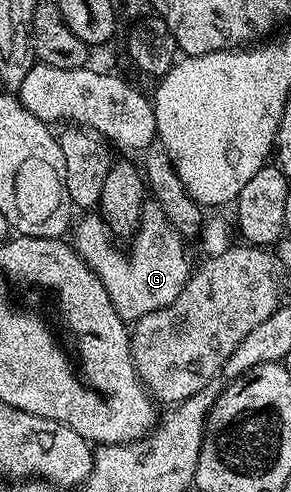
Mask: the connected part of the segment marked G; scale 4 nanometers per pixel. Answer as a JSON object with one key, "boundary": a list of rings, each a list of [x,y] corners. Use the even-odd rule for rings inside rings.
{"boundary":[[[151,198],[144,203],[143,215],[139,218],[139,227],[130,241],[131,253],[126,256],[115,249],[116,241],[107,231],[107,224],[98,214],[87,214],[79,225],[76,223],[73,247],[79,256],[97,274],[105,286],[117,314],[124,322],[134,322],[153,310],[169,306],[181,295],[187,280],[191,277],[193,263],[187,257],[184,237],[169,222],[165,210]]]}

